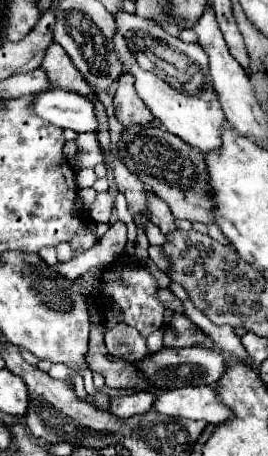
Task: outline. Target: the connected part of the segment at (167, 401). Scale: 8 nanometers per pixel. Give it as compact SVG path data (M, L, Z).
M185 386L169 390L165 394L161 392L157 396L155 410L159 414L207 420L211 424L221 424L233 418L231 408L223 404L213 386Z

